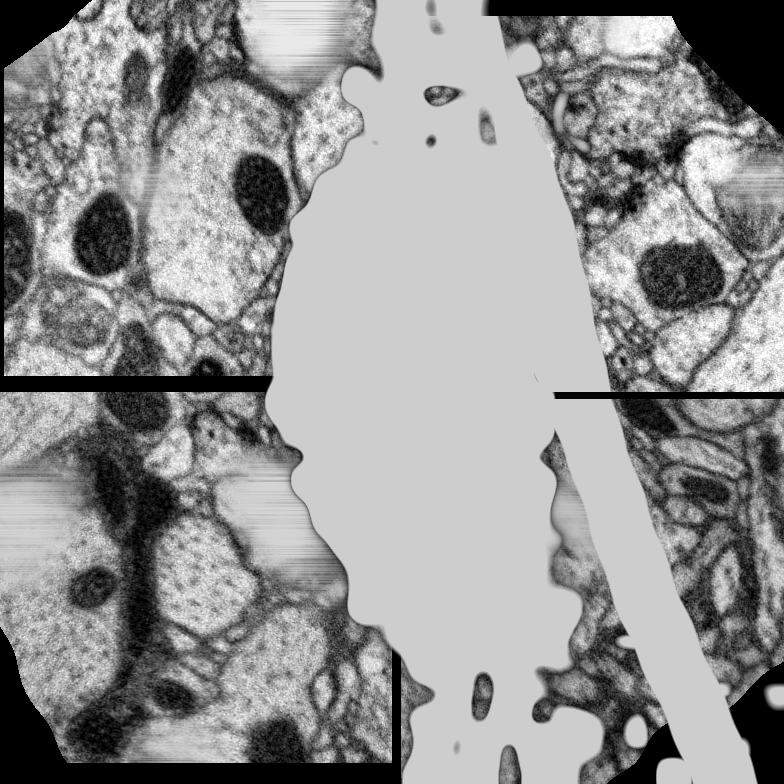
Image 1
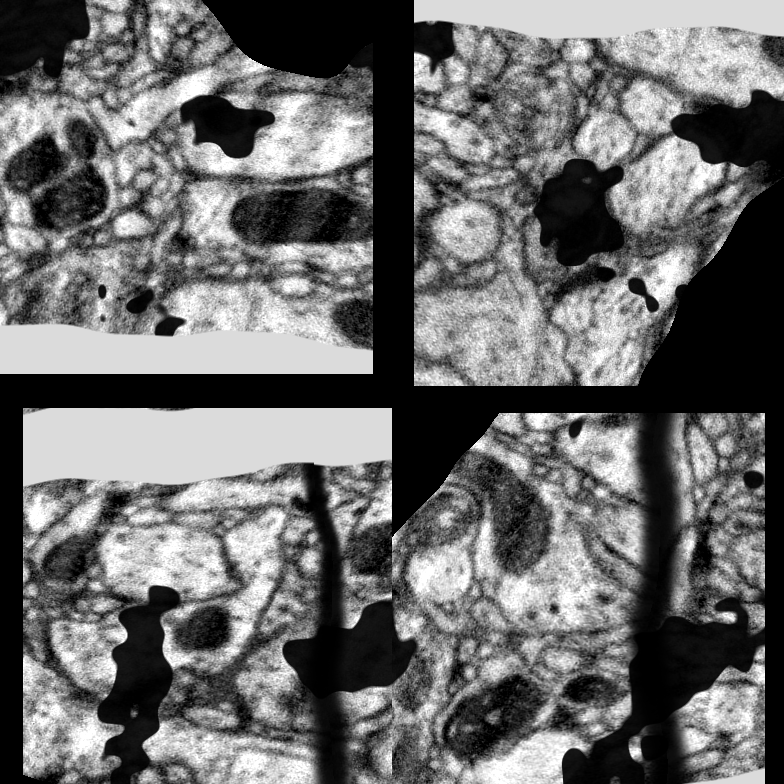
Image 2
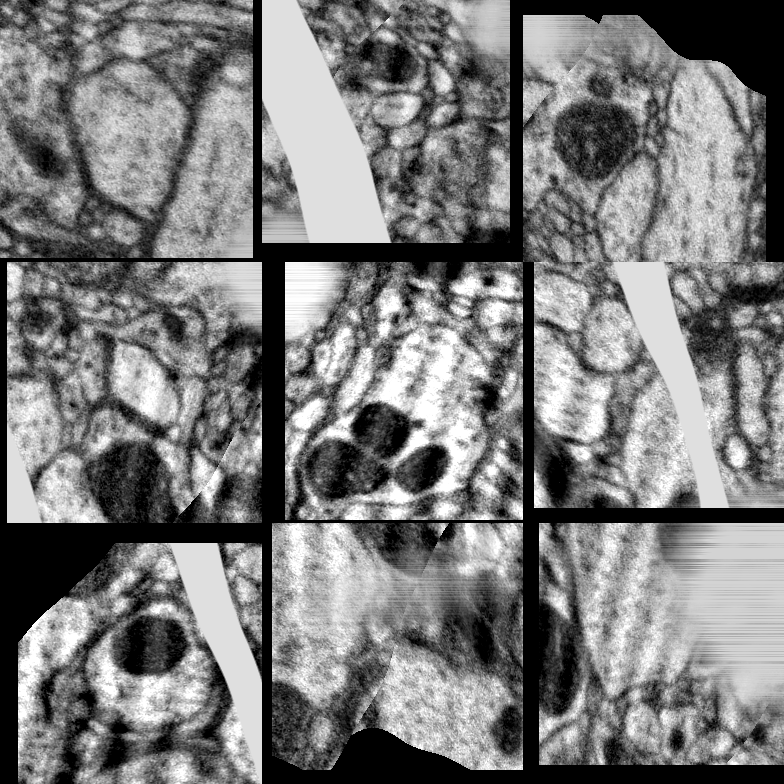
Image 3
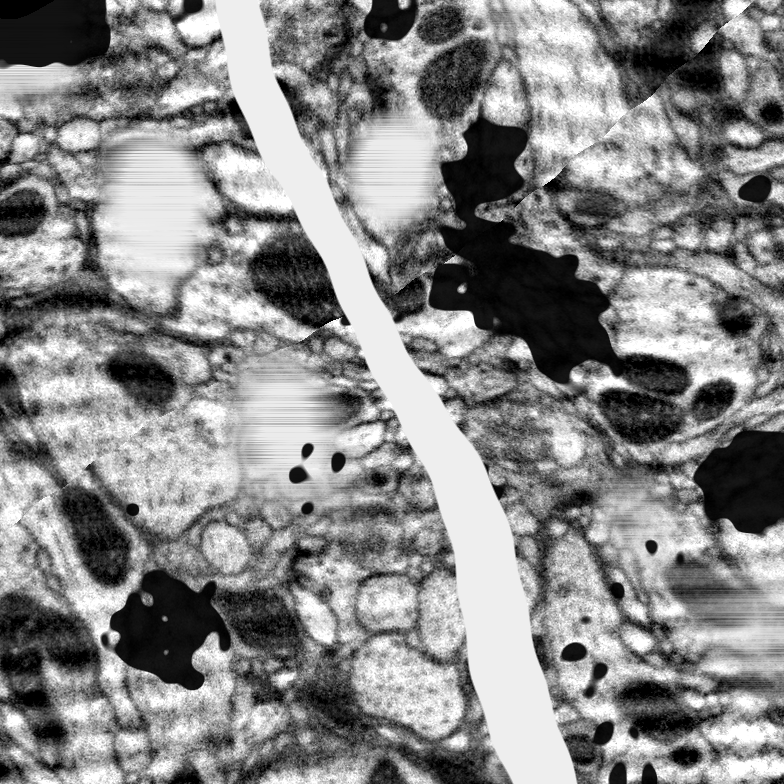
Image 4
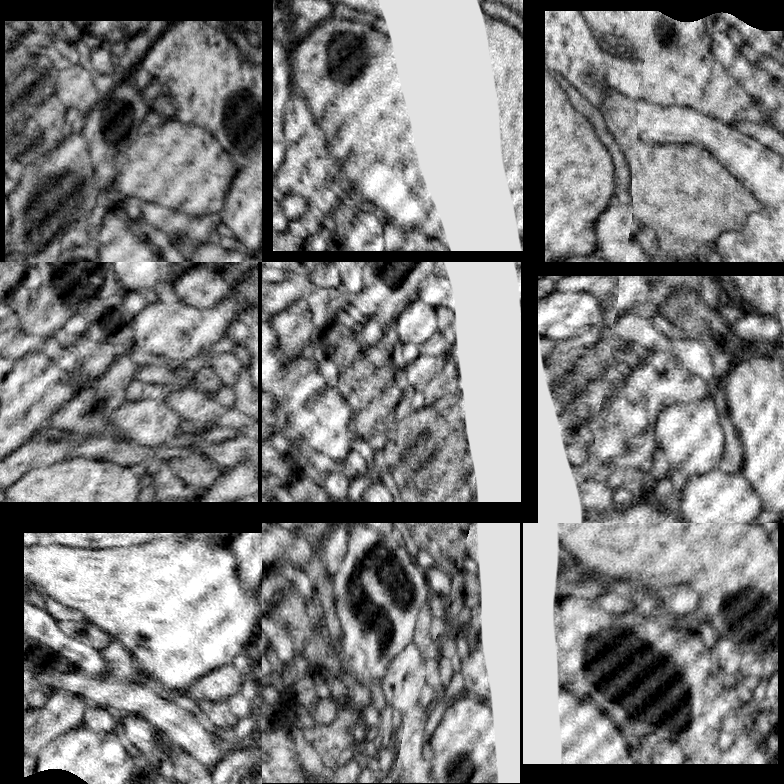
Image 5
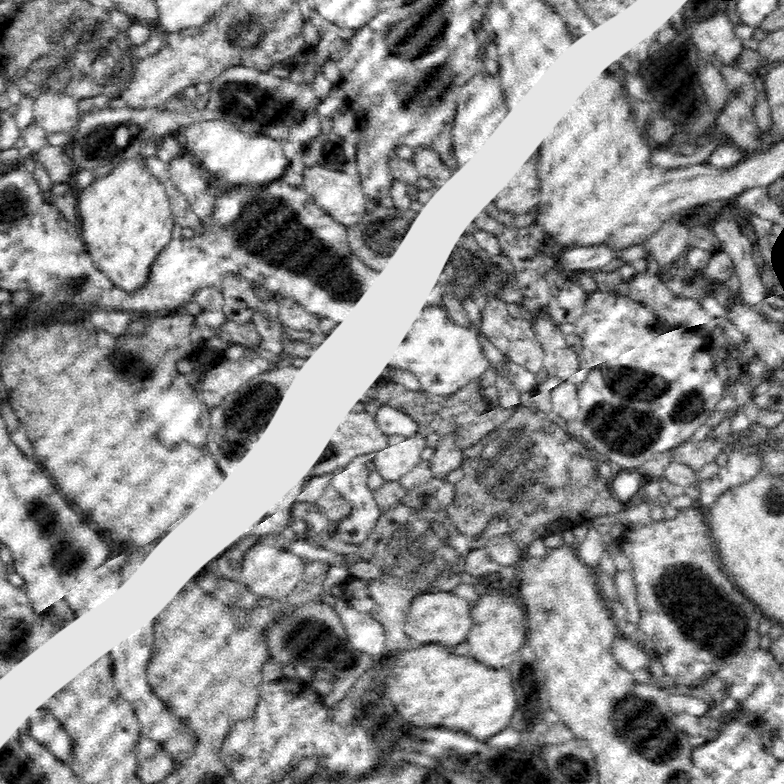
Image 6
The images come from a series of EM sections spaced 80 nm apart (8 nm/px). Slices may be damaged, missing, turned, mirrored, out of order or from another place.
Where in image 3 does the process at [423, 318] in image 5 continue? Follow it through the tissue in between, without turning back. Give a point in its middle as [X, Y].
[391, 112]

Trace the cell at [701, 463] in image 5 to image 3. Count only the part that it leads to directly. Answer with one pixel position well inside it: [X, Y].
[558, 300]

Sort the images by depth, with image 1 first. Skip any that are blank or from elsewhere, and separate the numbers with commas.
1, 3, 4, 6, 2, 5

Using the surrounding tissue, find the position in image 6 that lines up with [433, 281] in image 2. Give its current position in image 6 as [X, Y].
[208, 581]

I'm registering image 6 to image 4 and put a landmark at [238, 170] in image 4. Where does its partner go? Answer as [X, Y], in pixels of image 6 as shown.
[221, 141]

